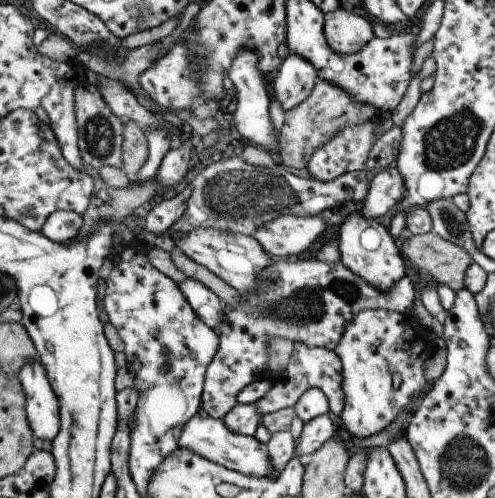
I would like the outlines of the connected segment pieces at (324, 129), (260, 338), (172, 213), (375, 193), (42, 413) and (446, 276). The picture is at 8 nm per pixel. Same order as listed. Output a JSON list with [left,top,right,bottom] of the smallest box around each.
[[278,79,379,174],[201,260,416,419],[144,183,192,236],[362,166,405,220],[19,358,60,442],[398,231,473,292]]

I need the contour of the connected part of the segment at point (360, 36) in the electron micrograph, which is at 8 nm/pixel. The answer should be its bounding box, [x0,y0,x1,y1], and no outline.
[324,8,375,56]

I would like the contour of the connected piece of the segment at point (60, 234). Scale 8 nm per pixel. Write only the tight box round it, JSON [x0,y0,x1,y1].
[41,210,83,244]

